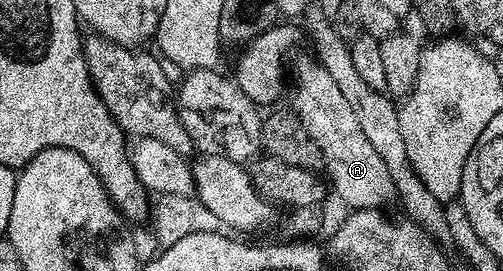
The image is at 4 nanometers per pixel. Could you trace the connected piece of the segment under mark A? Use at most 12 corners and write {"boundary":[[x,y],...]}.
{"boundary":[[315,58],[290,107],[322,149],[345,208],[384,209],[396,186]]}

